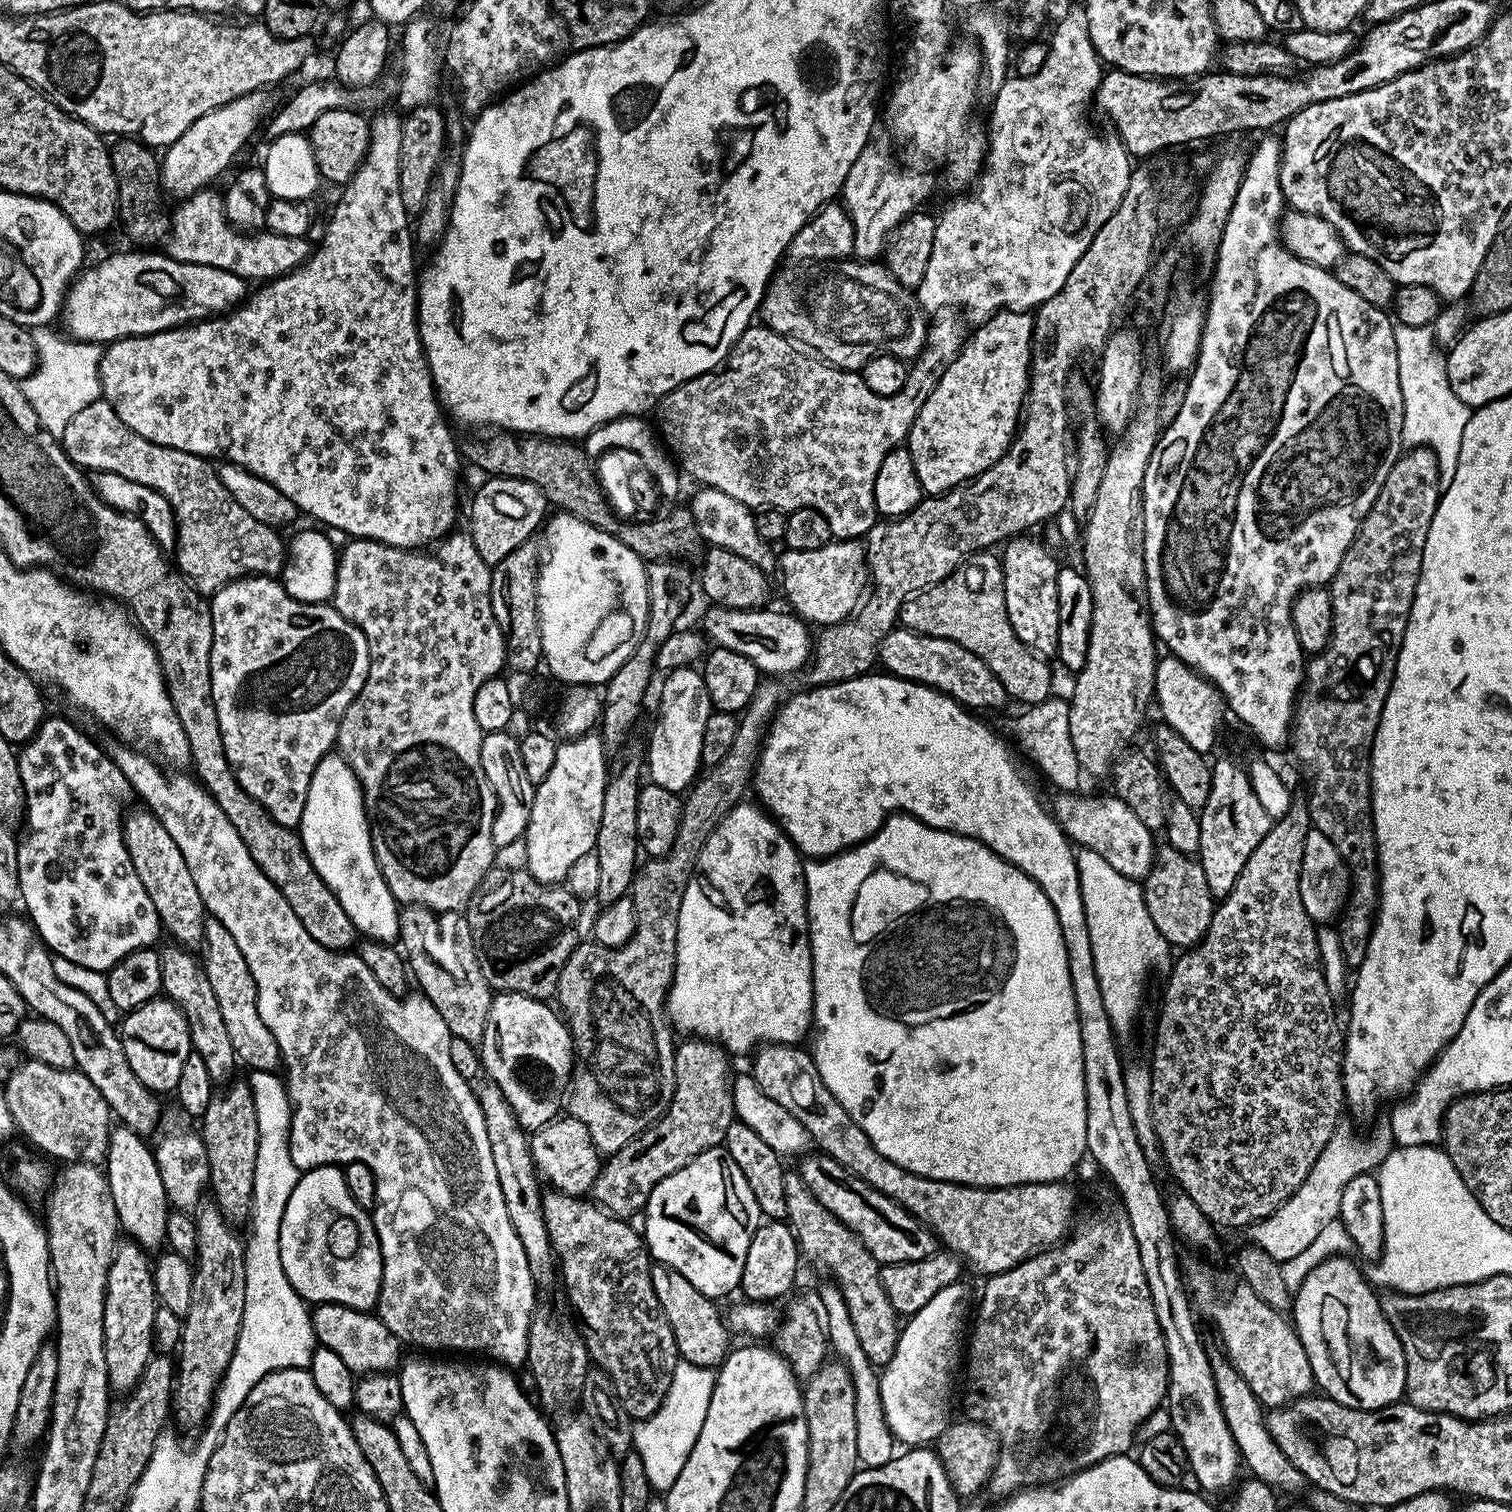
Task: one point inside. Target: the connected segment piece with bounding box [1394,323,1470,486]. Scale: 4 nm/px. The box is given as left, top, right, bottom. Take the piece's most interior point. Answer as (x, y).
(1434, 417)

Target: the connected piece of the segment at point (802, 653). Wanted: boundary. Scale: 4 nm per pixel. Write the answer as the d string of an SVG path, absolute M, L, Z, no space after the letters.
M769 606L758 608L722 608L709 607L709 612L704 616L704 628L702 632L715 647L734 650L734 654L742 654L754 662L754 666L761 672L772 678L781 678L787 672L796 672L807 665L814 647L813 633L808 633L809 625L791 611L775 612Z

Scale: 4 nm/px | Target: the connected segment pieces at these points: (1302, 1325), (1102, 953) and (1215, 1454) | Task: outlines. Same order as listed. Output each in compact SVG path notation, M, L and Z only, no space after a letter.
M1344 1254L1330 1256L1317 1268L1310 1270L1310 1274L1294 1294L1290 1316L1308 1355L1312 1378L1319 1391L1342 1406L1373 1412L1397 1403L1405 1395L1406 1358L1402 1342L1398 1342L1398 1334L1394 1334L1390 1322L1382 1314L1377 1289L1364 1281L1355 1262L1347 1260L1348 1258Z
M1089 848L1079 849L1078 867L1102 1002L1106 1002L1106 1014L1110 1014L1117 1037L1124 1038L1131 1034L1136 1024L1148 971L1169 967L1170 945L1158 934L1158 926L1154 926L1154 918L1150 918L1146 910L1143 887L1137 881L1118 874L1102 854Z
M1194 1345L1192 1353L1185 1360L1169 1359L1166 1409L1171 1431L1182 1442L1191 1475L1196 1475L1197 1482L1201 1484L1199 1487L1205 1493L1222 1492L1228 1487L1231 1489L1237 1483L1236 1475L1242 1472L1242 1457L1230 1434L1230 1426L1226 1426L1226 1418L1222 1414L1214 1386L1212 1361L1209 1353L1204 1353L1202 1345Z

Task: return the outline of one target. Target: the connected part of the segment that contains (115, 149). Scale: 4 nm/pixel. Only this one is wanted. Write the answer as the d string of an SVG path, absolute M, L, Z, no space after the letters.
M120 138L111 145L112 169L118 182L119 223L124 223L128 236L140 246L156 246L170 232L170 220L160 214L160 162L161 157L149 145L135 138Z

